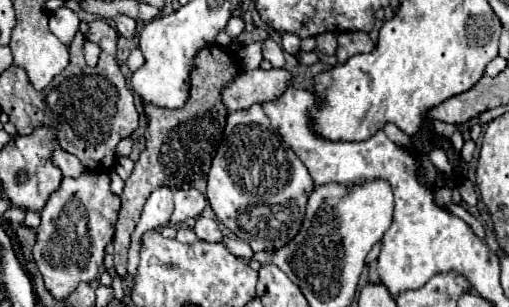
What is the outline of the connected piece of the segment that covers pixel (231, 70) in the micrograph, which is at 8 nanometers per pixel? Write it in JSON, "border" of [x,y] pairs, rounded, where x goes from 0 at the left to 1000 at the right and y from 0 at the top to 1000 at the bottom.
{"border":[[[403,153],[387,173],[383,218],[375,231],[371,322],[356,355],[336,362],[336,355],[316,355],[305,342],[285,342],[285,368],[293,388],[293,407],[285,427],[289,479],[285,492],[277,492],[277,511],[265,531],[257,577],[246,590],[246,616],[238,629],[238,687],[234,687],[234,713],[226,726],[226,765],[222,765],[226,876],[234,902],[250,896],[253,779],[297,622],[308,609],[352,616],[363,596],[375,596],[375,590],[383,596],[399,583],[415,550],[415,518],[422,511],[418,498],[426,492],[434,466],[442,381],[446,381],[430,296],[470,231],[466,192],[462,199],[434,199],[434,192],[450,192],[450,186],[446,186],[446,166],[430,153]]]}

